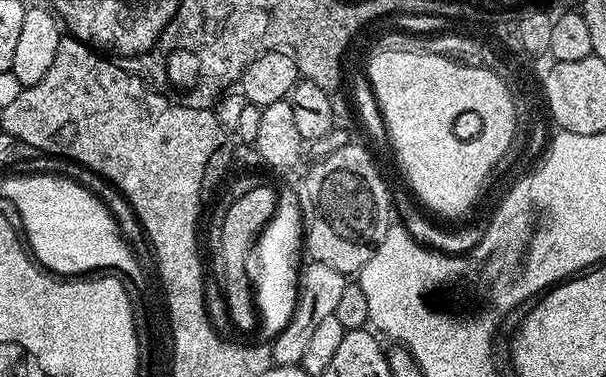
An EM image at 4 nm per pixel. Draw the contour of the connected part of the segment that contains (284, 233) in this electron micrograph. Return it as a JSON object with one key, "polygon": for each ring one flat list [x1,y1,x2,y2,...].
{"polygon":[[280,188,274,218,264,227,254,249,254,291,258,328,274,338,290,322,296,306,290,306,290,292,284,292,284,244,290,242,290,212,300,212,300,198,295,191]]}

